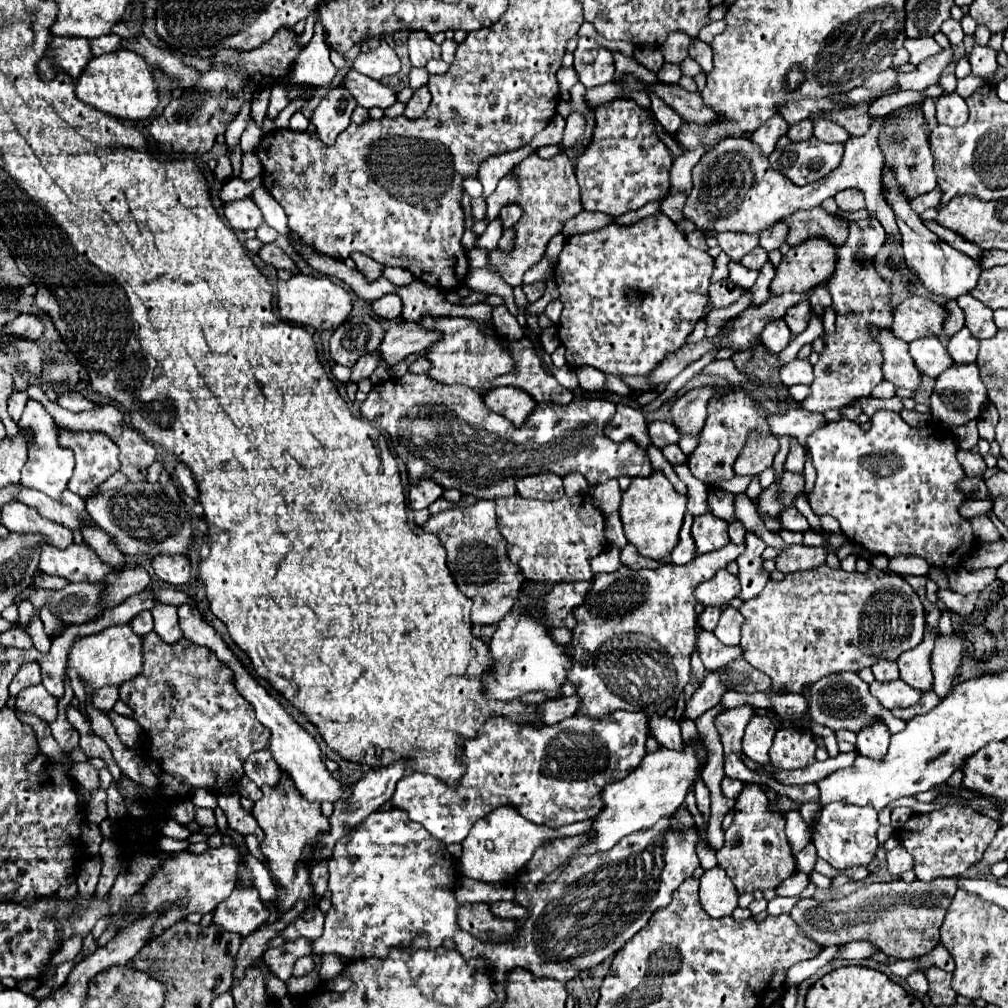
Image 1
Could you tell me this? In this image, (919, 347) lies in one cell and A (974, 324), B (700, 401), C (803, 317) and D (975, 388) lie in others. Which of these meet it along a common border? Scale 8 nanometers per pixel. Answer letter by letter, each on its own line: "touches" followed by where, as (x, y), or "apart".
A: apart
B: apart
C: apart
D: touches (943, 370)

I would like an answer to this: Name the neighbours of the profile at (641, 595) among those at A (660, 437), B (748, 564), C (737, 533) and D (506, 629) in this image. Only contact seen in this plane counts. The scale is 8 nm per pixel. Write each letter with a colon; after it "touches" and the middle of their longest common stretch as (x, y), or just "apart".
A: apart
B: touches (742, 551)
C: touches (737, 543)
D: touches (568, 660)

